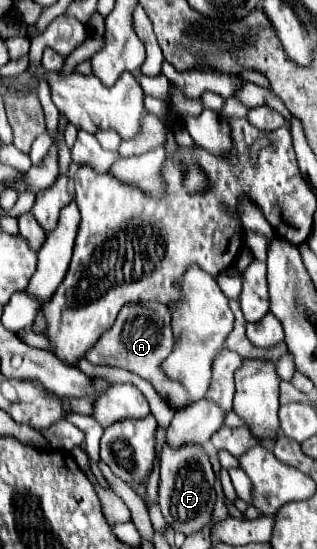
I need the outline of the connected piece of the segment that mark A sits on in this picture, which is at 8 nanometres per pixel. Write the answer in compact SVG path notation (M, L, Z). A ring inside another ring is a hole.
M127 303L119 315L115 325L99 337L99 341L89 349L85 359L93 365L109 365L109 367L123 367L131 373L137 373L139 377L147 379L159 395L173 407L183 409L189 405L189 397L183 391L181 385L175 381L167 381L167 377L161 373L163 359L171 353L173 339L171 339L171 315L167 305L163 303Z

